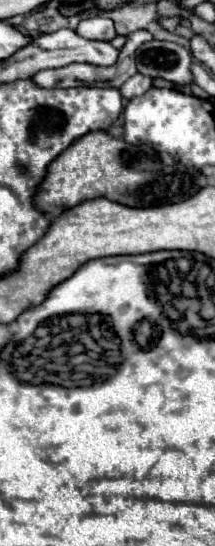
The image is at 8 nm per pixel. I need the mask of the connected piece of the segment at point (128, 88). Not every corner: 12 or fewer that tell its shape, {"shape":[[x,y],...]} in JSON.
{"shape":[[127,80],[119,88],[123,98],[135,98],[153,86],[153,80]]}

